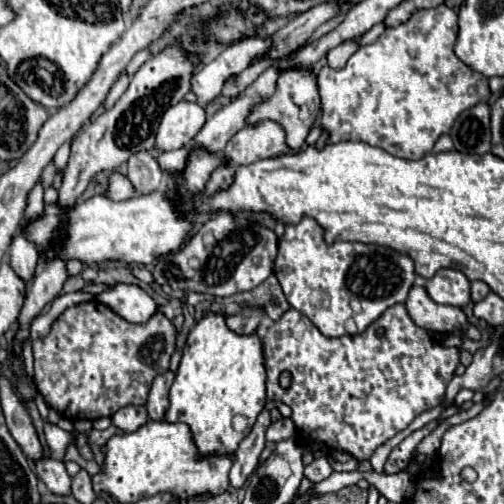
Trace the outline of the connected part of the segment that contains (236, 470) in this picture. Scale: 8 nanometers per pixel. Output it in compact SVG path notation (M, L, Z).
M263 410L259 414L257 422L253 424L249 436L239 444L239 448L235 452L235 458L233 458L231 472L229 472L229 486L231 488L239 490L245 484L247 476L257 468L259 454L265 448L265 430L267 430L269 424L271 424L269 412Z

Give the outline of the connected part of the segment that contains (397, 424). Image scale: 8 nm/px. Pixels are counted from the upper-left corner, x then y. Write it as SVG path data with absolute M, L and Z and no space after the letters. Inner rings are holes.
M405 304L391 306L365 332L343 338L325 338L305 316L289 308L263 336L263 360L267 370L267 398L281 400L291 408L299 442L305 448L321 444L327 452L347 452L361 462L369 460L375 448L405 430L415 416L441 404L445 388L459 366L459 350L433 342L429 332L411 320ZM379 328L385 330L383 336L377 334ZM281 372L291 374L291 386L287 390L279 384Z

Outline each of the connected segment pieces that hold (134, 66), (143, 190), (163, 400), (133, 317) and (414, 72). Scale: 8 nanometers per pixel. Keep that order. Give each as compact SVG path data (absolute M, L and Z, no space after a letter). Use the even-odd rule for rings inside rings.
M148 49L137 52L127 66L127 72L129 72L129 76L133 76L149 57L150 53Z
M149 152L133 154L129 158L129 174L127 176L133 184L133 190L143 196L157 192L163 184L161 168L157 166L157 160Z
M167 370L165 374L159 374L153 380L153 386L151 386L151 392L147 398L147 412L149 412L151 420L163 418L163 414L169 406L169 388L173 384L173 378L175 378L175 372Z
M115 284L113 290L101 292L97 300L133 324L147 324L159 310L149 294L145 294L139 286L129 284Z
M441 4L435 8L413 12L411 18L407 22L401 22L399 26L387 26L373 44L361 46L341 70L323 66L317 80L321 94L321 128L329 132L327 144L357 140L409 160L419 160L429 154L437 138L449 134L453 122L463 110L485 104L491 96L487 78L471 70L455 56L455 38L457 12Z

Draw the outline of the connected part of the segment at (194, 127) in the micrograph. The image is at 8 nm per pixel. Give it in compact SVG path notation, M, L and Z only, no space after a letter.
M179 102L171 106L163 118L157 132L157 148L173 150L189 144L195 134L205 124L205 110L195 102Z

